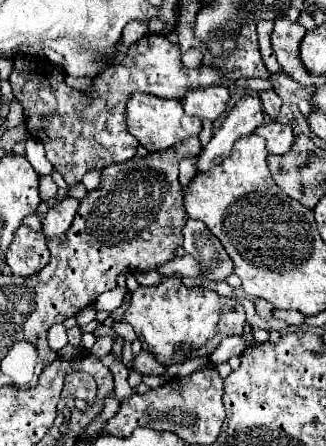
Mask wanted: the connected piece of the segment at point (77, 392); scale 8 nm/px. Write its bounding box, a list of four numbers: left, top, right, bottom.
[61,372,96,404]

